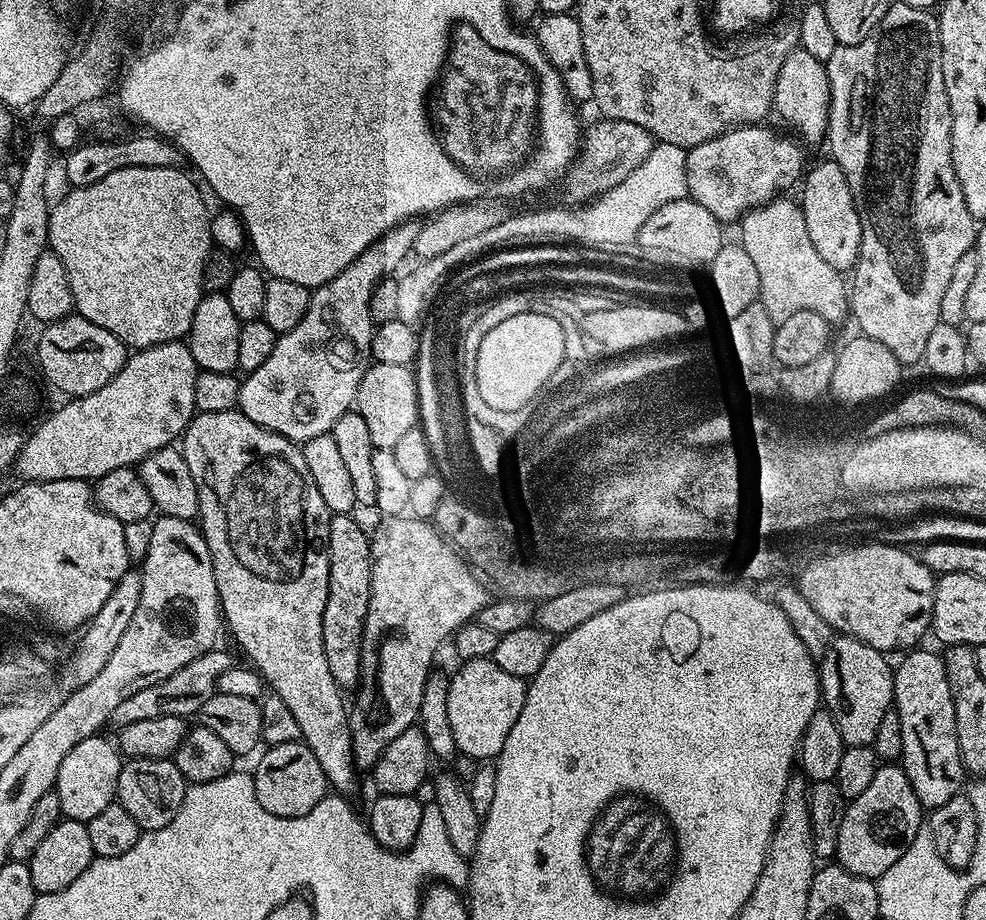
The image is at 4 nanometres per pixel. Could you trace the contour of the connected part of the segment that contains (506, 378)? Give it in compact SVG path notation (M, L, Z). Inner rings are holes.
M547 311L517 314L499 323L483 338L477 356L478 391L487 405L499 410L518 410L531 404L544 383L560 372L560 363L566 360L565 350L562 326Z

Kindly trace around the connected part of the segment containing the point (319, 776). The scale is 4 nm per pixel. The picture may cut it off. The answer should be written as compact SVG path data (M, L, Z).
M303 742L274 744L263 750L264 757L257 762L256 772L251 773L252 788L262 810L282 818L304 816L314 810L330 788L326 774L322 774L322 766L318 766L318 758L314 758Z

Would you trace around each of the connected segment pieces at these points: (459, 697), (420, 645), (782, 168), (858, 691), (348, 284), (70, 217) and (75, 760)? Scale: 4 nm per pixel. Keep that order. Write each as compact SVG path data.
M491 658L466 660L459 666L461 668L456 673L451 673L448 682L450 699L446 701L446 714L450 718L450 730L454 730L456 751L488 762L499 757L510 729L514 722L518 722L518 714L522 714L526 684L514 674L506 674L506 670Z
M407 514L388 516L377 526L376 533L371 533L370 543L370 606L366 610L364 637L360 647L360 679L355 689L356 701L353 704L351 701L348 713L352 753L360 770L372 770L390 742L419 721L422 690L433 671L432 659L436 651L447 640L449 643L450 637L465 624L473 621L490 599L490 593L480 585L480 576L473 569L457 563L453 549L440 532L423 520L414 520Z
M759 123L732 128L721 136L715 136L713 140L687 149L688 196L694 202L698 202L698 206L706 206L706 210L710 210L710 214L714 214L714 218L722 222L739 221L753 208L761 208L763 204L769 204L771 200L777 199L778 194L787 193L784 192L787 188L792 188L795 184L797 187L798 181L805 175L805 149L791 135L788 137L780 132L772 133L764 127L763 123Z
M840 634L833 639L828 652L823 655L819 663L823 703L827 711L832 713L834 722L838 722L838 730L849 748L869 747L878 734L878 726L881 725L882 718L893 707L894 668L891 663L888 665L888 660L889 657L885 653L874 650L874 646L866 646L866 642L858 638Z
M416 222L390 229L358 252L350 266L312 292L302 322L294 330L279 333L266 362L243 377L239 411L295 444L331 431L334 422L355 405L357 388L372 360L371 295L381 280L389 279L392 271L410 256L420 229Z
M180 168L114 170L93 185L68 190L57 204L55 201L51 205L48 214L48 248L66 266L75 311L94 326L110 330L114 338L132 350L183 341L194 322L194 310L198 310L198 302L205 295L202 266L214 248L210 211L204 205L201 185L186 172Z
M97 734L78 742L78 746L74 746L70 754L66 754L62 766L58 766L54 791L58 794L60 811L67 819L87 822L90 818L102 814L102 810L106 810L106 806L110 806L116 800L122 756L113 741L111 744L102 737L103 735Z

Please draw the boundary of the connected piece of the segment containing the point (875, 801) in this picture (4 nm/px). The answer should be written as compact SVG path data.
M896 762L881 763L874 774L874 782L845 807L835 859L850 874L876 882L914 842L922 829L920 819L923 816L925 819L925 809L918 794L914 794L914 786L903 767Z

